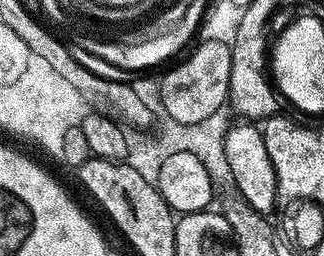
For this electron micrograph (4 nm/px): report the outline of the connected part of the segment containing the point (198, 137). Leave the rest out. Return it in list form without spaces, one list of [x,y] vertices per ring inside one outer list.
[[[140,75],[130,82],[139,100],[146,104],[147,110],[151,112],[154,119],[152,133],[130,133],[128,139],[127,164],[134,171],[139,172],[143,178],[149,182],[157,184],[160,175],[160,166],[171,155],[180,154],[181,151],[188,151],[189,154],[196,155],[208,170],[209,177],[214,181],[215,186],[231,186],[233,184],[232,171],[229,170],[227,155],[224,154],[224,139],[228,128],[225,116],[222,113],[208,115],[208,118],[198,124],[180,124],[171,118],[165,110],[162,102],[162,90],[157,78],[148,77],[152,75]]]

